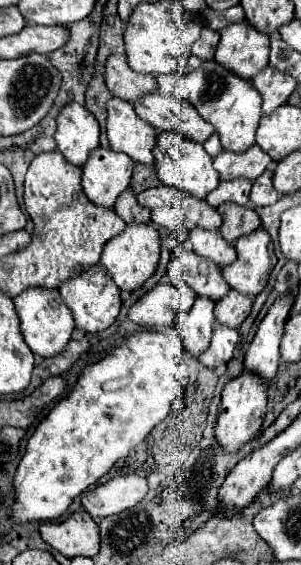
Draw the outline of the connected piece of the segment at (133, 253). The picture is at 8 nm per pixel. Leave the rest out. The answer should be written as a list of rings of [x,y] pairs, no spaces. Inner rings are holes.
[[[127,223],[127,229],[123,233],[107,241],[101,255],[101,265],[107,269],[107,273],[121,291],[139,289],[157,269],[159,245],[159,231],[151,223]]]

